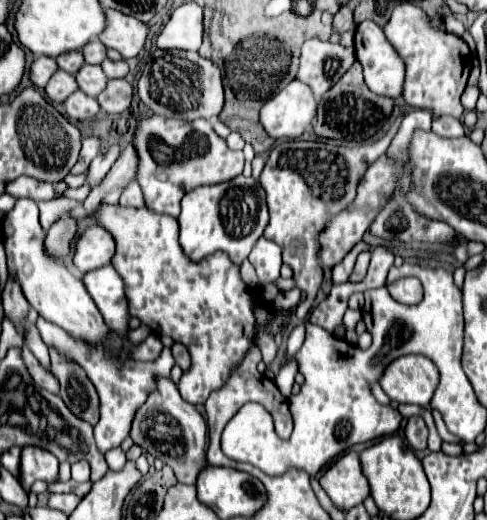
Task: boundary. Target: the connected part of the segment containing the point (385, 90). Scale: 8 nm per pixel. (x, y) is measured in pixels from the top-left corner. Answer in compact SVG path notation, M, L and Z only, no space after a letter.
M365 20L357 26L355 32L355 58L363 66L363 76L365 84L369 86L371 92L387 98L399 98L403 92L403 78L405 78L405 66L403 60L397 56L395 48L387 42L381 26L377 26L371 20Z

